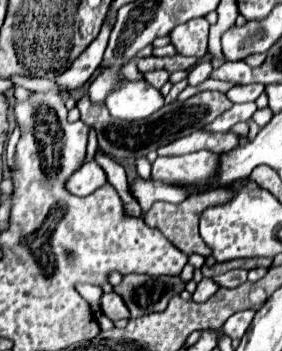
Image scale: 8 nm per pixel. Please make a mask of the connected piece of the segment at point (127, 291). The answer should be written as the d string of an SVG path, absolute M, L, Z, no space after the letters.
M127 274L115 290L127 300L131 318L139 318L151 312L161 312L167 302L185 290L181 276L147 276L147 274Z

